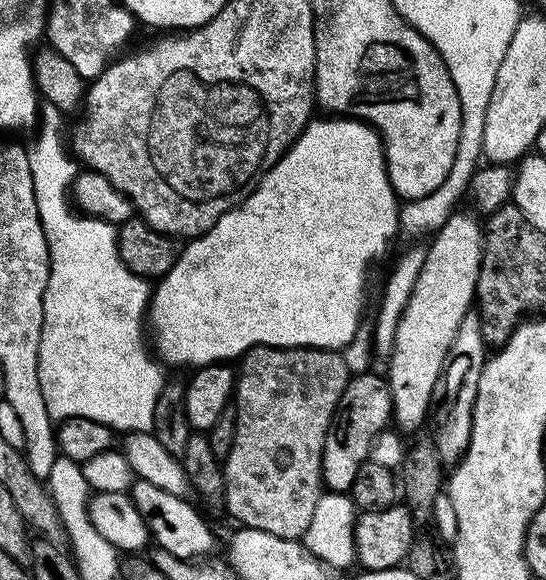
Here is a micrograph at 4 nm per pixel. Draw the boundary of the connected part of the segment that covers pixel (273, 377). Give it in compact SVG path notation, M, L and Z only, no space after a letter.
M261 347L243 353L237 364L233 397L233 450L229 450L227 459L222 461L225 478L223 500L236 525L265 530L265 534L273 534L282 540L299 540L305 530L309 530L313 510L324 491L321 458L325 438L348 379L347 364L342 355L329 348Z

